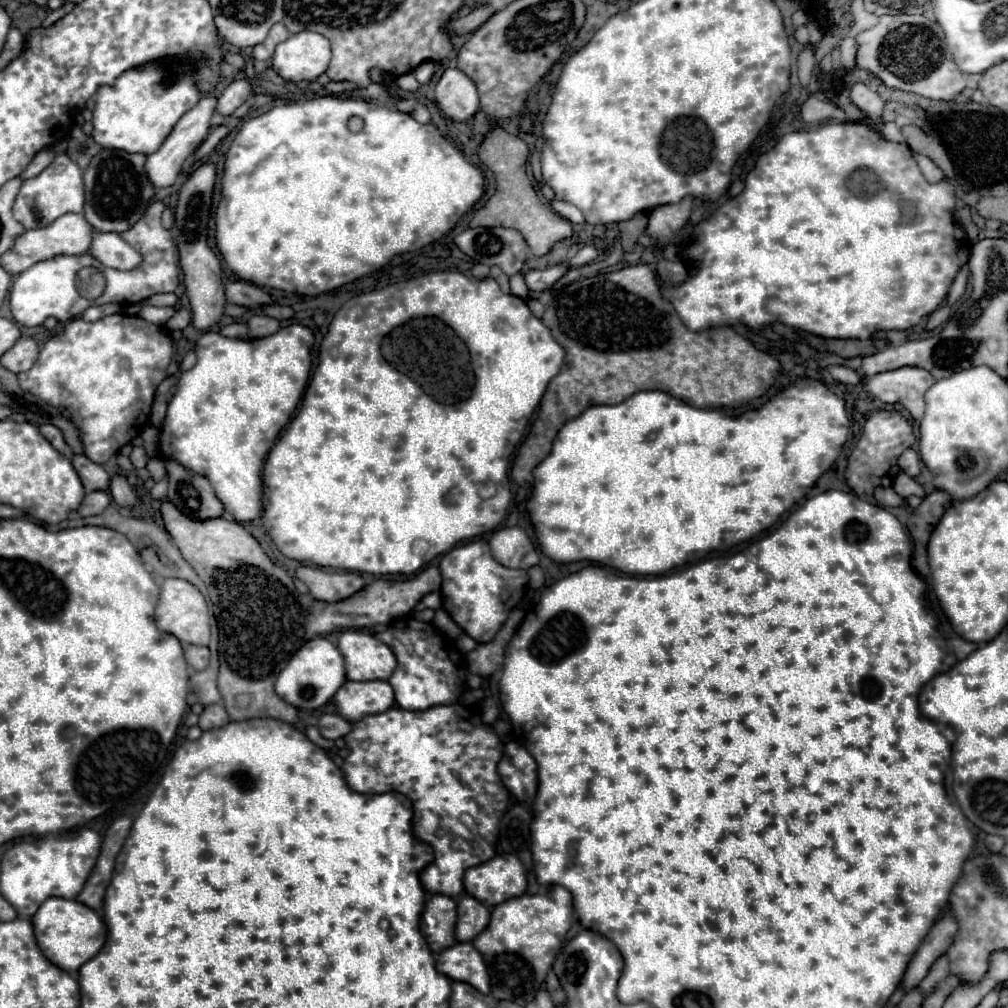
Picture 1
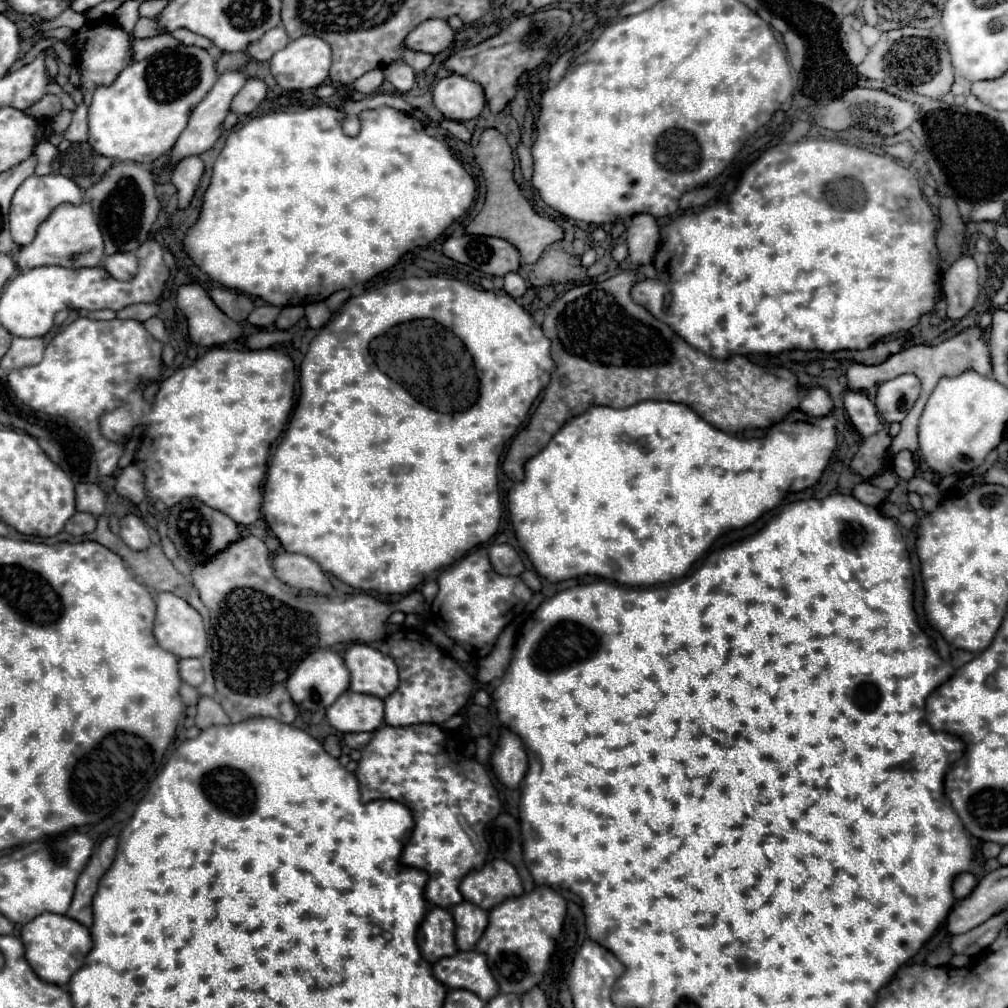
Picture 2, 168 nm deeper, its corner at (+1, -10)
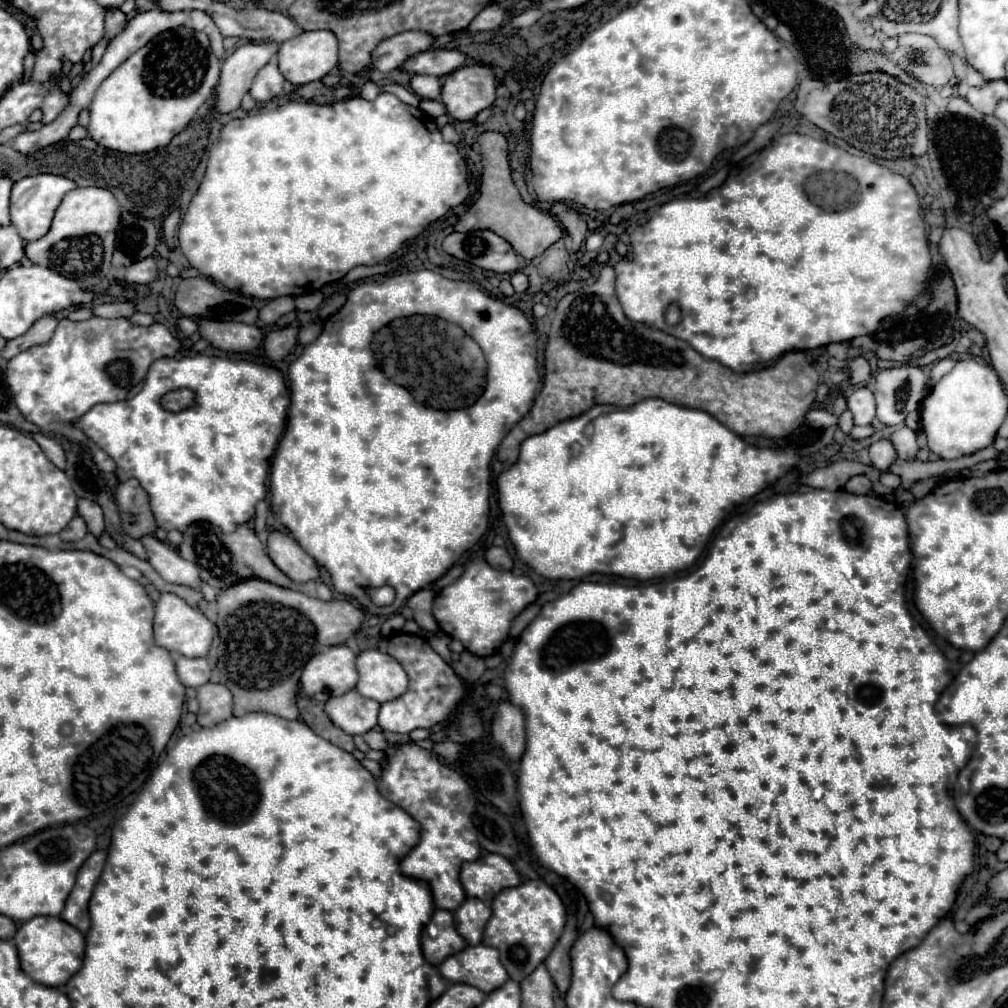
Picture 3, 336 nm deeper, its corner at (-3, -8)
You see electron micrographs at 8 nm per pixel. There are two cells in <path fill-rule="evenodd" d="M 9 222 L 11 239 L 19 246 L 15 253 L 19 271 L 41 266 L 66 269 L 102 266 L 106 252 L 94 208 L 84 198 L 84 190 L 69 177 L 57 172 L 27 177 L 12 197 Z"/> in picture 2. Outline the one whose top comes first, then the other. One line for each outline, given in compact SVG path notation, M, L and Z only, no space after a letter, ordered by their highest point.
M51 172L47 175L33 174L23 181L15 190L10 204L9 222L11 239L17 246L28 245L35 238L35 234L39 225L47 220L53 209L58 208L59 205L72 203L72 205L79 205L84 201L84 190L79 188L69 177L64 177L60 173Z
M84 199L79 205L67 203L53 209L47 220L39 225L33 241L18 248L15 253L16 267L19 271L41 266L59 266L66 269L99 267L106 256L104 249L104 238L92 203Z

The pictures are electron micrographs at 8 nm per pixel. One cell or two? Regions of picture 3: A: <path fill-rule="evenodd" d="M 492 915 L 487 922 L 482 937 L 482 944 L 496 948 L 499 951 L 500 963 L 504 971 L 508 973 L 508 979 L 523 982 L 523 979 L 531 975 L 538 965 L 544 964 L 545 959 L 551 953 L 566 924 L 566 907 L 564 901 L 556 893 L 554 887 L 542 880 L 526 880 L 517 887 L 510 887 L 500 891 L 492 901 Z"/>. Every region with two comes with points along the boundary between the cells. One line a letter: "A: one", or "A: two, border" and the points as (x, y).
A: one

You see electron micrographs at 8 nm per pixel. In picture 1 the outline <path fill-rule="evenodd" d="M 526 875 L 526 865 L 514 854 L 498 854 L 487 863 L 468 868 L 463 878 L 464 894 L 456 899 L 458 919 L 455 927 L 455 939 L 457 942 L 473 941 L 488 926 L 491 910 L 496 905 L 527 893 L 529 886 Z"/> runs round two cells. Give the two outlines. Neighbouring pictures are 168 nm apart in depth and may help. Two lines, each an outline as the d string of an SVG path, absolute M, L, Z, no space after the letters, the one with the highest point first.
M514 854L495 855L493 859L468 868L463 878L464 894L476 898L489 909L529 891L527 867Z
M467 894L460 895L456 902L458 919L455 939L457 942L471 942L488 926L491 909Z

